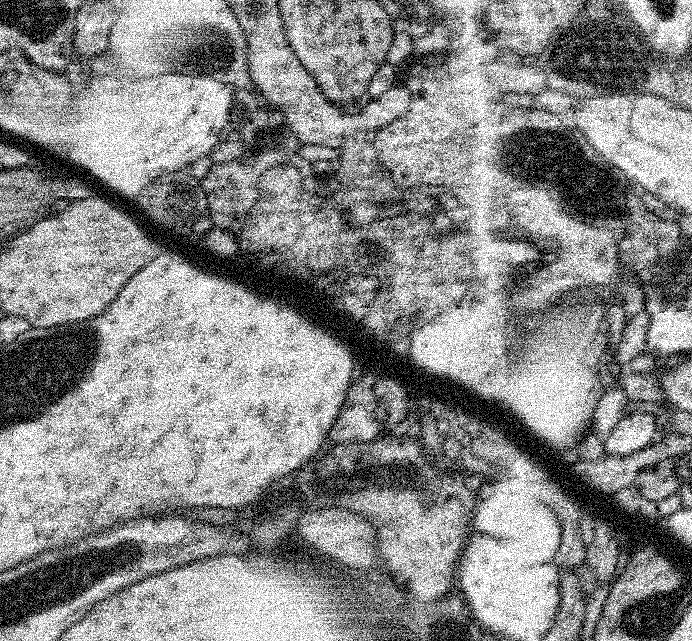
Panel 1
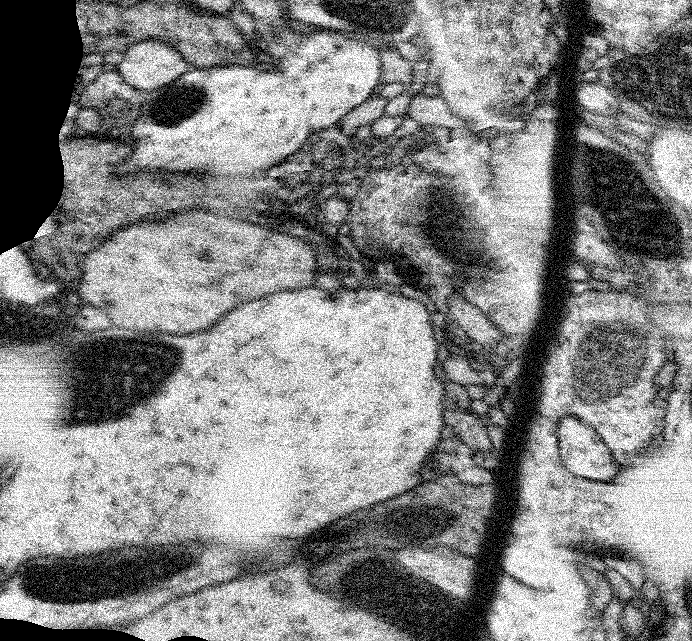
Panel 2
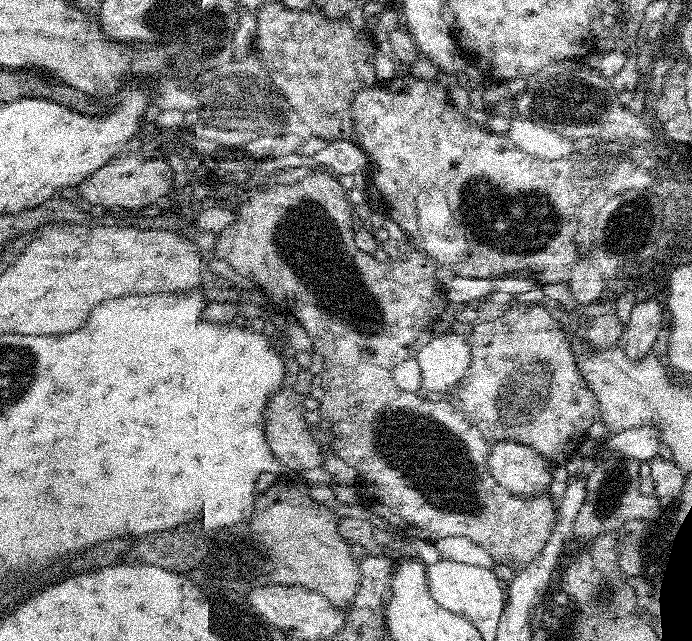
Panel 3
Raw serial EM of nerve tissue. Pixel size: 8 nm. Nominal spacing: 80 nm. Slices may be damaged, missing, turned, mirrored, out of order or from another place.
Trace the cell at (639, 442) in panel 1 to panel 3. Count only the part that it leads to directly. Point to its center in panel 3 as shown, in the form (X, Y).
(640, 443)

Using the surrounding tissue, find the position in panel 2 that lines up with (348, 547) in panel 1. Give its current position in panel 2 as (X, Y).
(448, 578)

